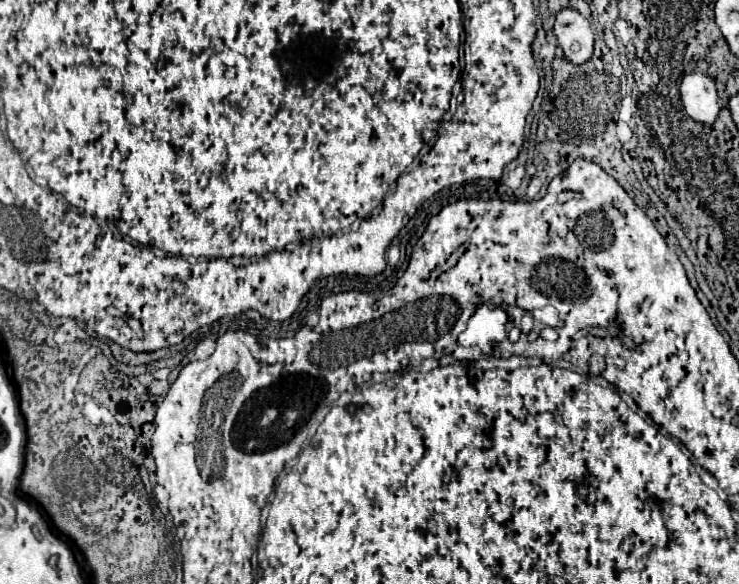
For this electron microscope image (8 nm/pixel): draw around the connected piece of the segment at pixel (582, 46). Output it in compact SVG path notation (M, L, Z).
M565 7L557 13L553 27L557 41L571 63L585 63L593 53L593 31L589 21L571 7Z

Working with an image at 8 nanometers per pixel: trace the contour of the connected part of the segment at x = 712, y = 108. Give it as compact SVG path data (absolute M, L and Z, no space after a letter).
M697 71L685 75L679 91L681 91L683 107L689 117L705 125L711 125L717 119L721 105L719 105L715 81L709 75Z

